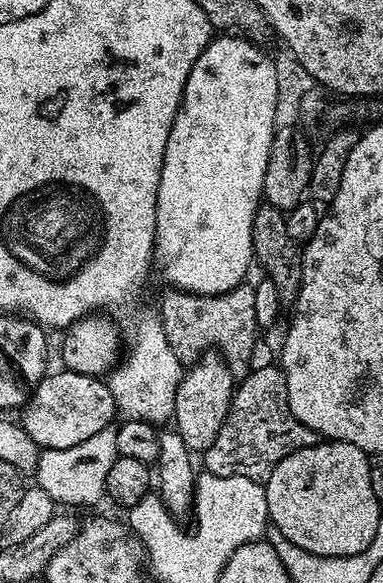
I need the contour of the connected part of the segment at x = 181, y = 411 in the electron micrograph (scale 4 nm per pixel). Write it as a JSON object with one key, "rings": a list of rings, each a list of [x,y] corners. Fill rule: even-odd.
{"rings":[[[213,350],[199,356],[185,369],[176,390],[172,424],[189,449],[205,450],[212,446],[212,442],[216,442],[216,434],[220,434],[220,426],[224,426],[235,387],[235,376],[225,360]]]}

